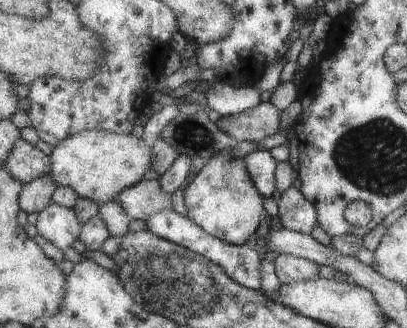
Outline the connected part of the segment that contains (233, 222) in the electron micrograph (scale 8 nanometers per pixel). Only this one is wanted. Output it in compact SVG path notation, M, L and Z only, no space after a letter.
M230 149L209 157L183 191L187 217L207 234L229 244L249 242L264 213L263 196L247 174L245 157L232 157Z

